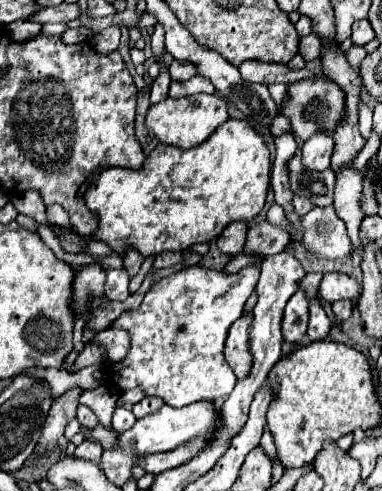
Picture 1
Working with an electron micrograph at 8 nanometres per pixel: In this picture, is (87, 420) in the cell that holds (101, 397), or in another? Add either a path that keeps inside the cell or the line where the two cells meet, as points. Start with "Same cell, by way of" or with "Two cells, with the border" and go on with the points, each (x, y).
Two cells, with the border (79, 404), (91, 408), (92, 412), (98, 417), (99, 423)

